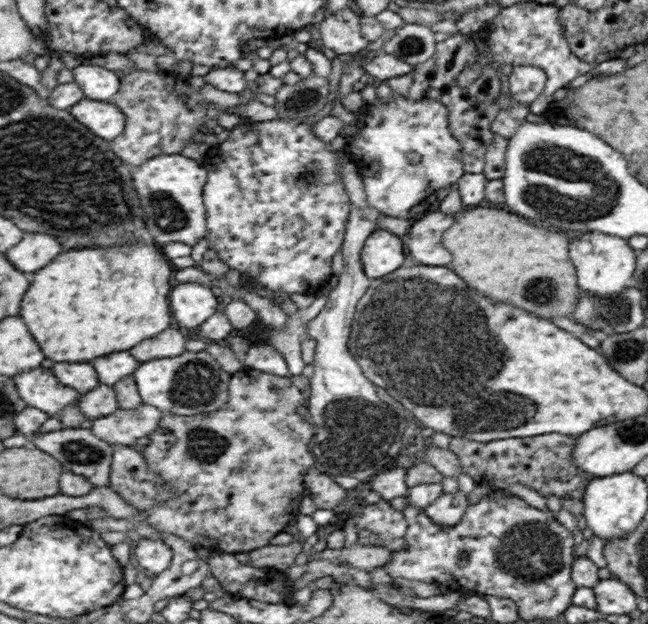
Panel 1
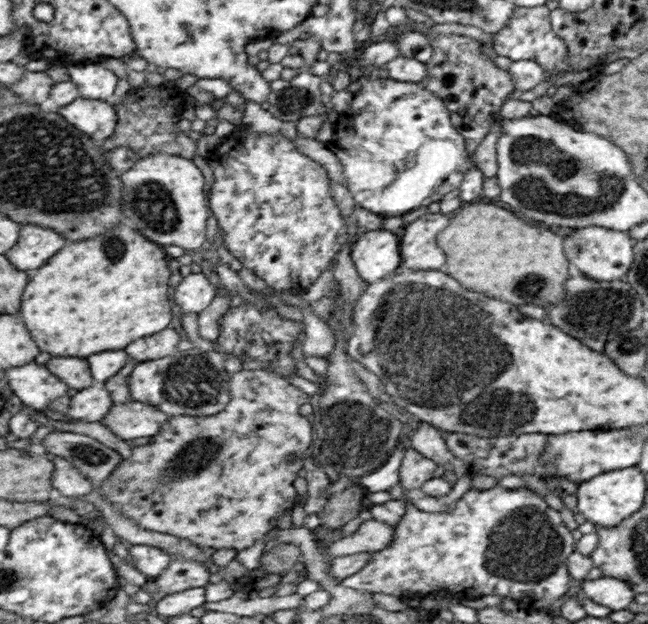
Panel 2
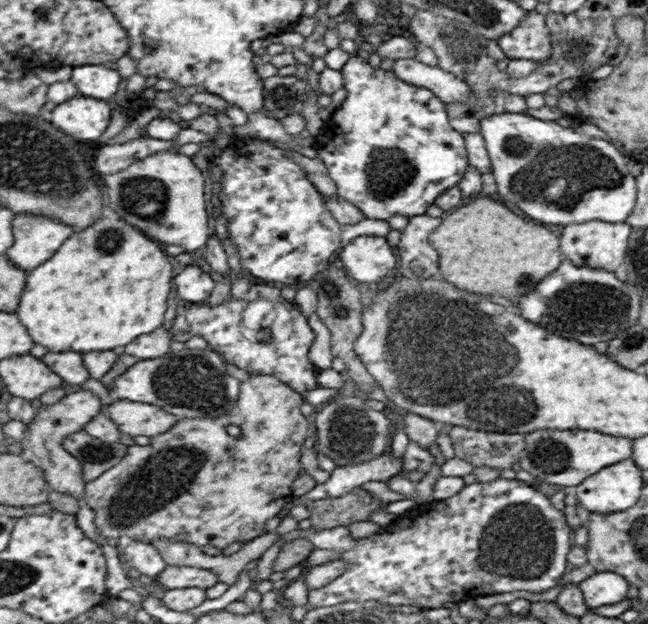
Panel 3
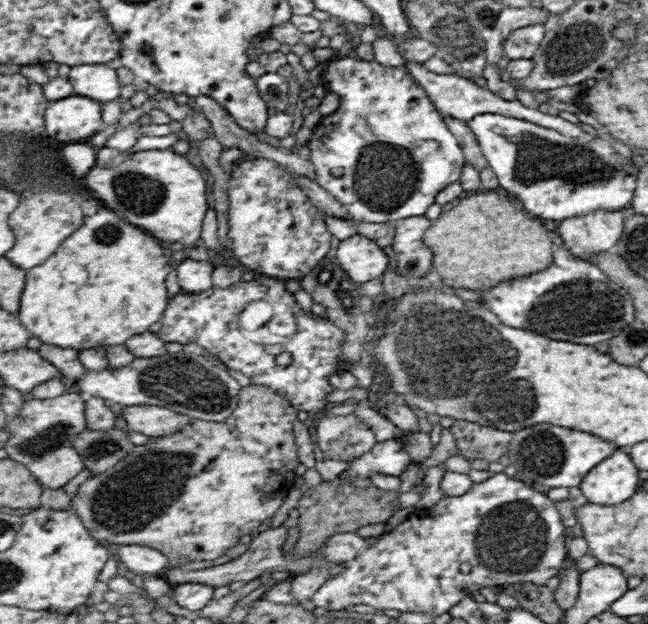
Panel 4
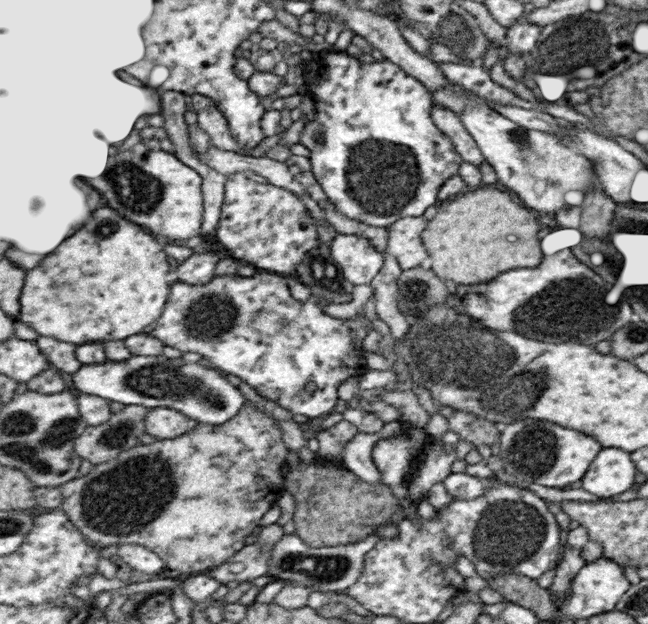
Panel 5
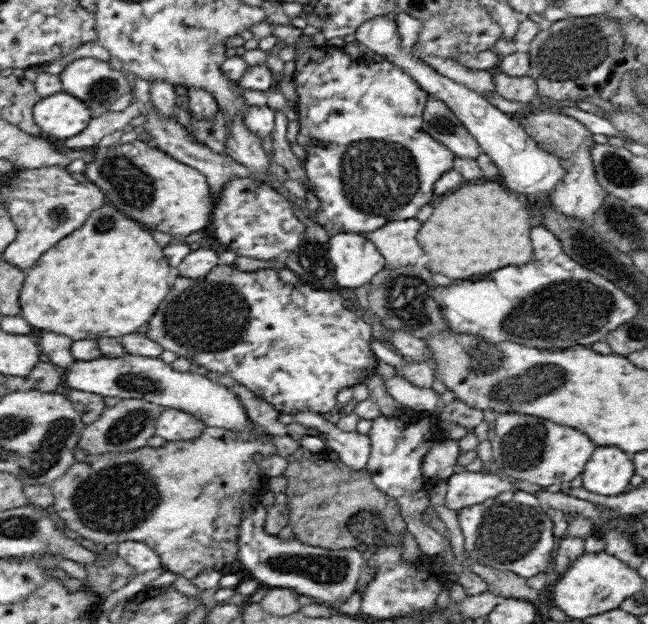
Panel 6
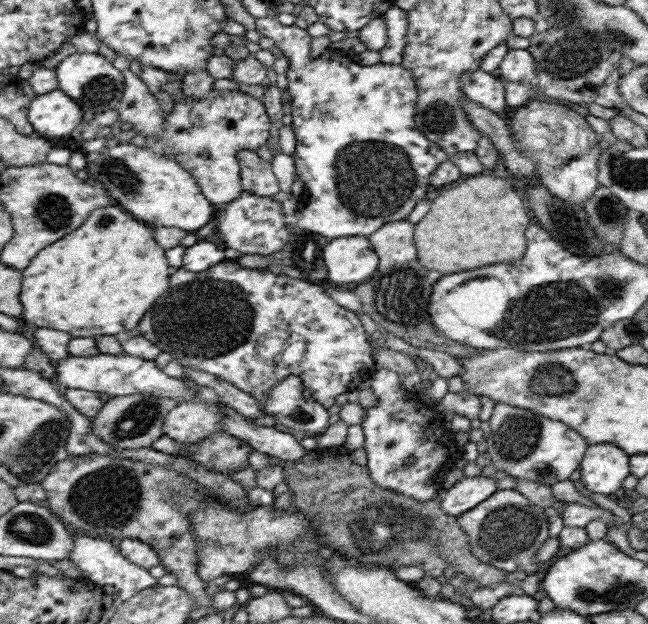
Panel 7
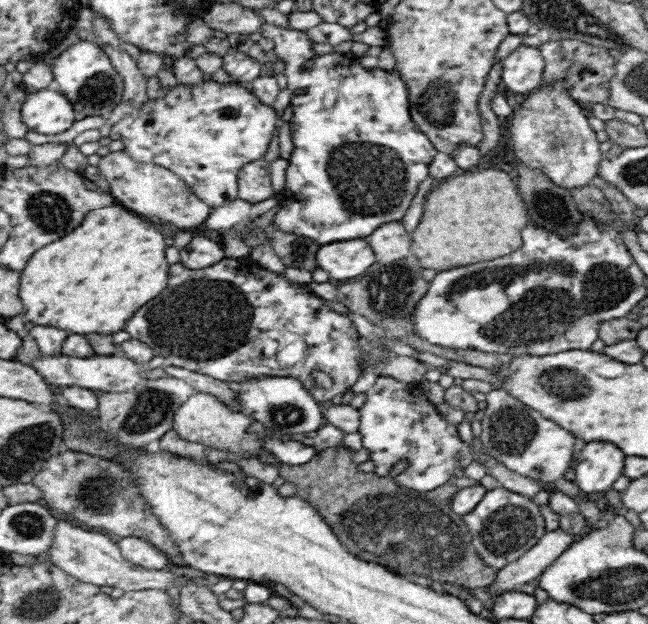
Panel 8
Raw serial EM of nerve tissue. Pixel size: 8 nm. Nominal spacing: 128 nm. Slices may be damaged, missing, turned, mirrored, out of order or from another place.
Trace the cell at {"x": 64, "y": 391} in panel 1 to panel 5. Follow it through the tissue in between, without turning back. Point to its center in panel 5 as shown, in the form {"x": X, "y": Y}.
{"x": 21, "y": 360}

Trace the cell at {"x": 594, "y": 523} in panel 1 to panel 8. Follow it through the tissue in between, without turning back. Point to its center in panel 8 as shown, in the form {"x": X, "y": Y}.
{"x": 601, "y": 464}

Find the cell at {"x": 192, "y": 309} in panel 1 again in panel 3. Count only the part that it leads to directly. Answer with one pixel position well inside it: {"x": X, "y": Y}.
{"x": 195, "y": 287}

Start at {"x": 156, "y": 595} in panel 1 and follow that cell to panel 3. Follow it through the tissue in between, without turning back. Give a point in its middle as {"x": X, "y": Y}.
{"x": 176, "y": 577}

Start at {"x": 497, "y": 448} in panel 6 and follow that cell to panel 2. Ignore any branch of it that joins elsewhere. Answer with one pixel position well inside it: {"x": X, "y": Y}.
{"x": 577, "y": 457}

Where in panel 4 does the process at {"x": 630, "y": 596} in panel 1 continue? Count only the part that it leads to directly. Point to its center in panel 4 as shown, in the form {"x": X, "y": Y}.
{"x": 600, "y": 588}

